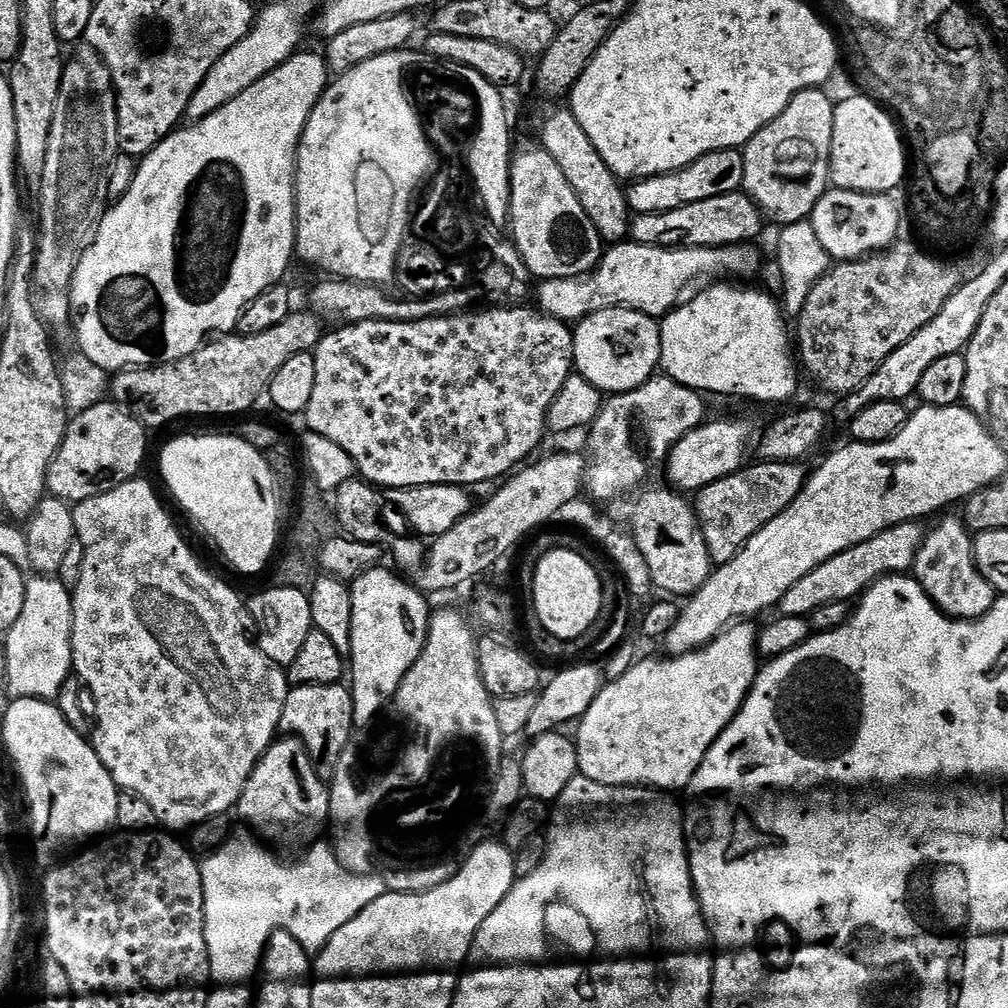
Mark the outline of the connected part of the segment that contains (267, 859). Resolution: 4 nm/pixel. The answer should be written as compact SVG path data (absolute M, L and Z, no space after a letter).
M229 839L220 845L211 854L203 857L200 873L202 874L202 886L204 887L204 929L206 930L206 946L208 947L208 957L210 958L210 970L212 971L212 980L220 984L244 984L251 978L262 964L264 949L268 947L268 939L276 932L289 932L293 938L300 943L310 954L319 953L320 949L326 946L326 942L330 942L330 938L334 934L338 934L338 930L342 930L342 926L346 926L346 922L350 922L350 918L354 918L362 910L366 910L366 906L370 906L370 902L374 902L379 896L384 895L386 889L384 887L383 875L377 874L357 874L348 871L344 863L336 857L335 847L328 848L321 842L316 842L307 849L308 852L304 856L304 860L279 860L272 851L267 847L261 846L255 839L252 840L235 840Z

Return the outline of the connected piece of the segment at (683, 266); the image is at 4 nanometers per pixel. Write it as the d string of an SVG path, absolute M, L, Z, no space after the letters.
M616 242L601 255L599 265L585 276L543 281L539 285L538 308L565 322L585 320L603 308L632 308L653 318L663 318L677 307L680 291L699 276L724 278L727 272L750 275L760 264L760 256L752 247L746 243L727 244L724 248L655 248L635 242Z

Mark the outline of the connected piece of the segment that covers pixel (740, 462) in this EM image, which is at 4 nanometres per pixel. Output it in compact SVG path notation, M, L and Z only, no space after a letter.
M709 419L707 422L698 425L694 430L690 430L687 434L684 435L678 443L673 446L670 450L670 454L668 455L666 461L666 469L668 468L668 480L667 483L669 485L675 486L681 493L684 494L696 494L700 491L701 488L706 486L710 486L711 483L718 482L719 479L726 478L727 476L734 475L734 473L739 472L740 469L745 467L746 461L744 459L747 458L748 452L750 456L750 449L753 447L754 444L754 432L752 436L752 424L748 420L712 420Z

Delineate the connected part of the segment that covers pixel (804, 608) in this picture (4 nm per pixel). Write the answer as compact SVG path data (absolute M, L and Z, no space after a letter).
M916 522L896 524L866 542L834 554L834 558L819 564L810 570L810 574L798 578L790 590L786 590L778 605L779 615L807 617L830 603L855 601L868 585L876 583L882 576L907 573L916 560L916 552L924 538L925 529L920 527Z

